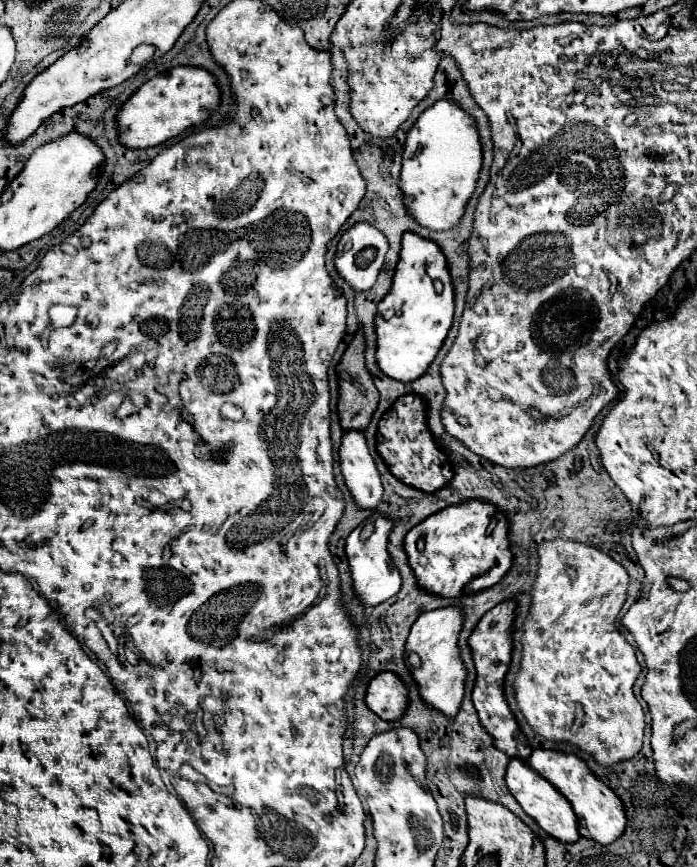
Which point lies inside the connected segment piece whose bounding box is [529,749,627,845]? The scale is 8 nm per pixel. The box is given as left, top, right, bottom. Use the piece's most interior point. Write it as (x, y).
(600, 814)

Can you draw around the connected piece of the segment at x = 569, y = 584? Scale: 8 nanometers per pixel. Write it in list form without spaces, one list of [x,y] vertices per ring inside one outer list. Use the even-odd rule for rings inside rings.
[[[571,539],[543,541],[537,551],[539,569],[531,587],[531,609],[523,623],[521,665],[513,679],[517,705],[539,737],[555,743],[571,743],[605,767],[629,761],[641,751],[645,713],[633,695],[633,683],[641,673],[641,665],[635,657],[635,649],[615,627],[615,617],[627,597],[627,569],[607,553]],[[575,703],[583,705],[585,717],[579,733],[573,735],[571,725],[575,721]]]

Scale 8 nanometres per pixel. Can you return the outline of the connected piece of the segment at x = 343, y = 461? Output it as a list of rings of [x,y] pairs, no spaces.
[[[347,431],[339,447],[339,467],[343,483],[359,509],[375,509],[381,501],[383,487],[373,457],[361,431]]]

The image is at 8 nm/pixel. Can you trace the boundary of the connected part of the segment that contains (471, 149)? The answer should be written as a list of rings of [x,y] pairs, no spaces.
[[[441,99],[425,109],[409,129],[403,145],[399,189],[409,217],[431,231],[453,229],[475,191],[481,163],[483,155],[475,123],[461,107]]]

